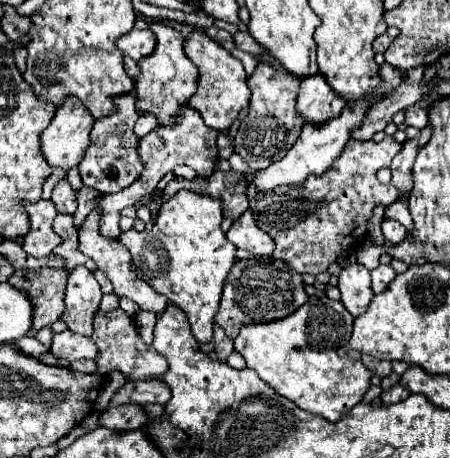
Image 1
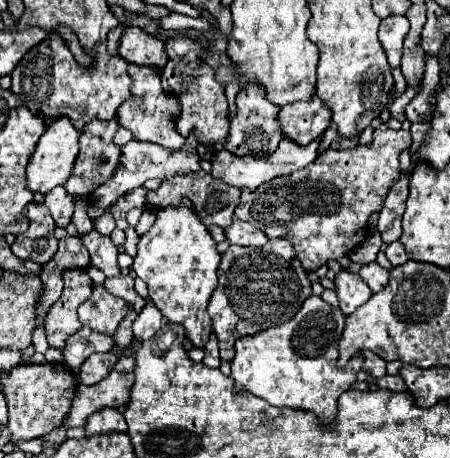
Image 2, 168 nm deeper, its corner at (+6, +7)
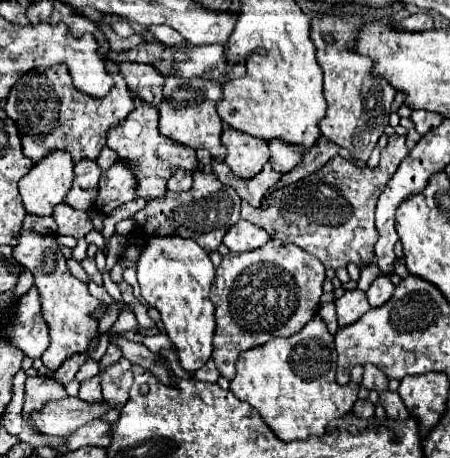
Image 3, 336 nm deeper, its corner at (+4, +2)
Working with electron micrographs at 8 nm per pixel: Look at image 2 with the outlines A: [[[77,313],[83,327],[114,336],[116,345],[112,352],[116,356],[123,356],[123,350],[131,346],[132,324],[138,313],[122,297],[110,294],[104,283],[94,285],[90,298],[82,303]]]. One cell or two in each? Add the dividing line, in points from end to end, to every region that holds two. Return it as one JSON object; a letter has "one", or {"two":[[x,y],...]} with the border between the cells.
{"A":{"two":[[129,305],[127,314],[113,334]]}}

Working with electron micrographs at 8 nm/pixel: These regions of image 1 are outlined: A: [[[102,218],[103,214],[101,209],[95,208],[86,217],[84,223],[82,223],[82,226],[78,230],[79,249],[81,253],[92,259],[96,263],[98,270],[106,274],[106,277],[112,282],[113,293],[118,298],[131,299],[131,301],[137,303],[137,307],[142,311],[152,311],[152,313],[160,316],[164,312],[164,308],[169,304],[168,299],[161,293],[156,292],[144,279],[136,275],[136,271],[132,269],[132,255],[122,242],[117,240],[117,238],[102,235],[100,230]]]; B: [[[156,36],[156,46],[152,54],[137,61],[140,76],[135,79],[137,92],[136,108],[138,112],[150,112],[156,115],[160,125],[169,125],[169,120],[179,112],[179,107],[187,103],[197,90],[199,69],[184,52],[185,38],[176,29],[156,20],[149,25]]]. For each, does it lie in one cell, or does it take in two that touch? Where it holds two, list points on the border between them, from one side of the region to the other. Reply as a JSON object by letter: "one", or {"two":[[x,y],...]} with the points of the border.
{"A":"one","B":"one"}

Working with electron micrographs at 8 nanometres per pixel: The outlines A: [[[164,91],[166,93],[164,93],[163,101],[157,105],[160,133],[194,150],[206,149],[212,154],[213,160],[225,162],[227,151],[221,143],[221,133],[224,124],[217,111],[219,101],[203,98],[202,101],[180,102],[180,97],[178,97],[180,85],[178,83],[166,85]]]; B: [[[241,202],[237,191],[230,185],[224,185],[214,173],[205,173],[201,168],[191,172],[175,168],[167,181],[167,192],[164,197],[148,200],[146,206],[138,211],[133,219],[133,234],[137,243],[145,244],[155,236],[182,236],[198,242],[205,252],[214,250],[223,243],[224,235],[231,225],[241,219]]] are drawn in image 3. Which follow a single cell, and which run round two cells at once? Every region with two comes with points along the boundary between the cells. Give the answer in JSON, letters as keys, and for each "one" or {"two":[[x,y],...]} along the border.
{"A":"one","B":{"two":[[198,169],[193,173],[191,186],[187,190],[182,192],[167,191]]}}

